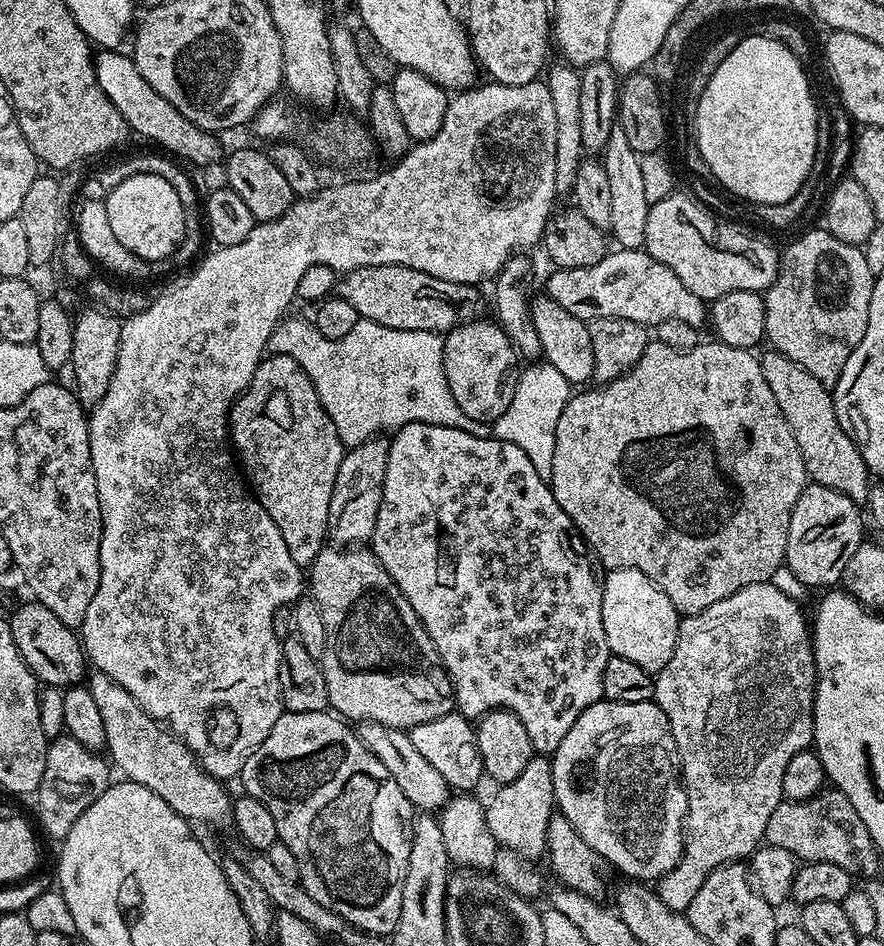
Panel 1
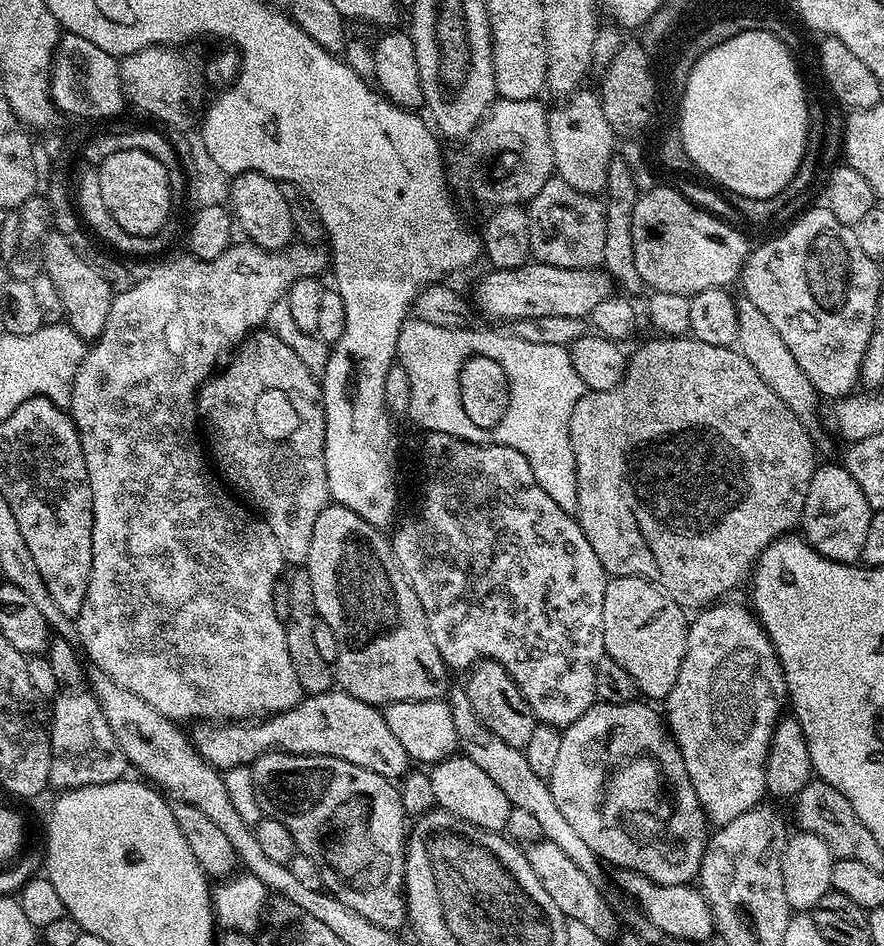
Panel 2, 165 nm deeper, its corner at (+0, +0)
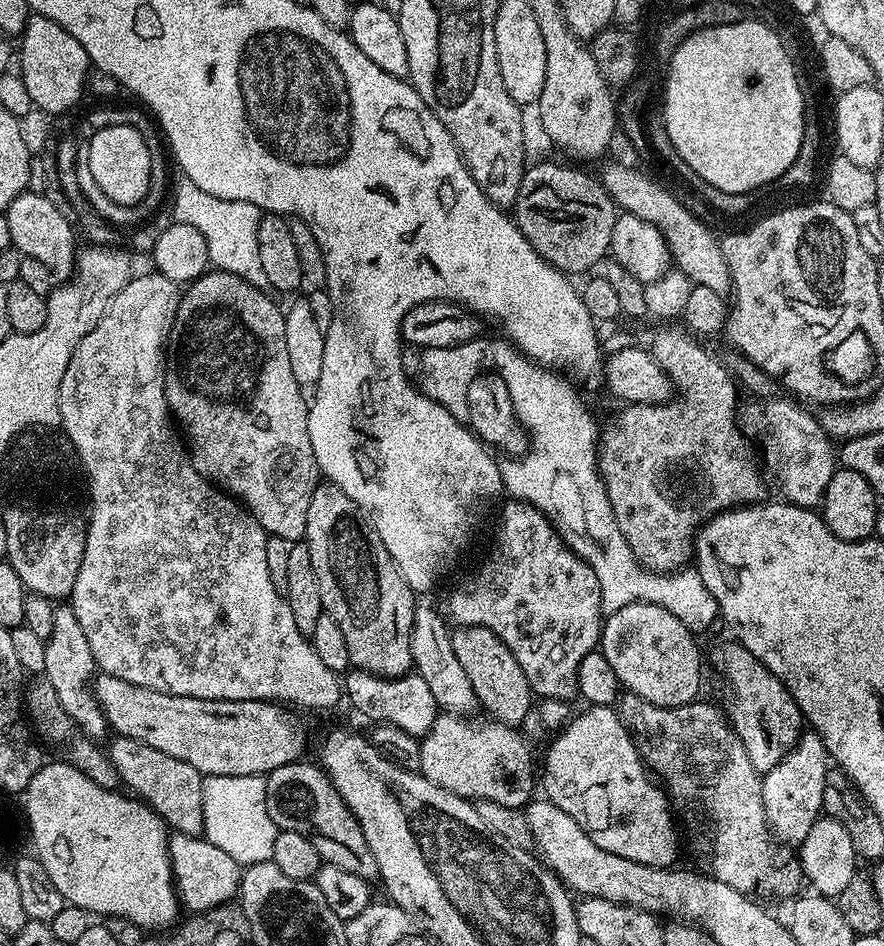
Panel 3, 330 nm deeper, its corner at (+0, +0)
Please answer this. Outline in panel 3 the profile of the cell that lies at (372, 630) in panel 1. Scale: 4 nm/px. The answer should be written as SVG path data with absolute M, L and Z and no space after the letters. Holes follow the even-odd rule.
M321 482L317 484L314 490L314 498L310 498L310 510L306 510L306 530L308 531L306 543L310 550L310 558L314 562L314 574L318 574L318 590L322 590L322 606L325 613L332 616L334 622L338 622L342 635L346 637L346 650L350 650L352 668L362 672L372 672L375 676L409 675L413 671L410 634L414 626L414 614L416 613L418 600L410 590L410 586L406 586L406 578L402 578L402 574L398 570L394 558L390 558L386 546L382 546L382 538L378 538L378 534L372 529L372 524L368 520L368 517L364 515L364 511L357 506L354 498L348 497L337 484Z

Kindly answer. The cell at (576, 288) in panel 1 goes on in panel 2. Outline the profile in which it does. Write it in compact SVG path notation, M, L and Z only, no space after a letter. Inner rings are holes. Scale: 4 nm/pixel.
M529 262L520 268L488 270L470 295L471 303L492 320L521 320L522 318L591 317L594 306L602 298L613 295L614 281L603 267L566 270L562 266L546 266Z

